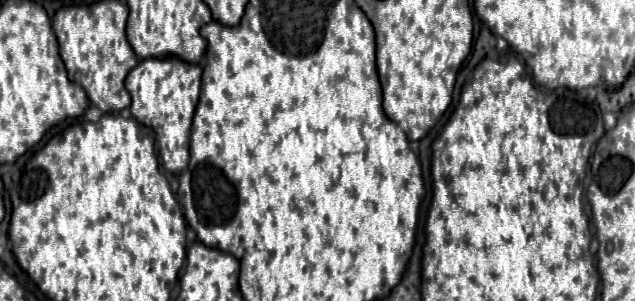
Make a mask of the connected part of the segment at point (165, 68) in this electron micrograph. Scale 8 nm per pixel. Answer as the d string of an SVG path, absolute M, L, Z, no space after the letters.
M178 58L142 60L126 78L126 90L132 96L130 104L132 116L140 124L150 126L156 132L156 144L162 164L168 172L176 176L186 170L190 158L190 126L200 96L200 78L202 78L200 66L186 64Z

